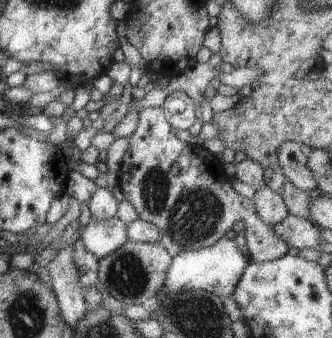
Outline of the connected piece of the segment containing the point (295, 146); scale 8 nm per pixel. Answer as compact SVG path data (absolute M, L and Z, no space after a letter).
M285 142L278 149L278 162L283 175L297 189L316 193L316 181L312 171L307 167L311 148L295 142Z

